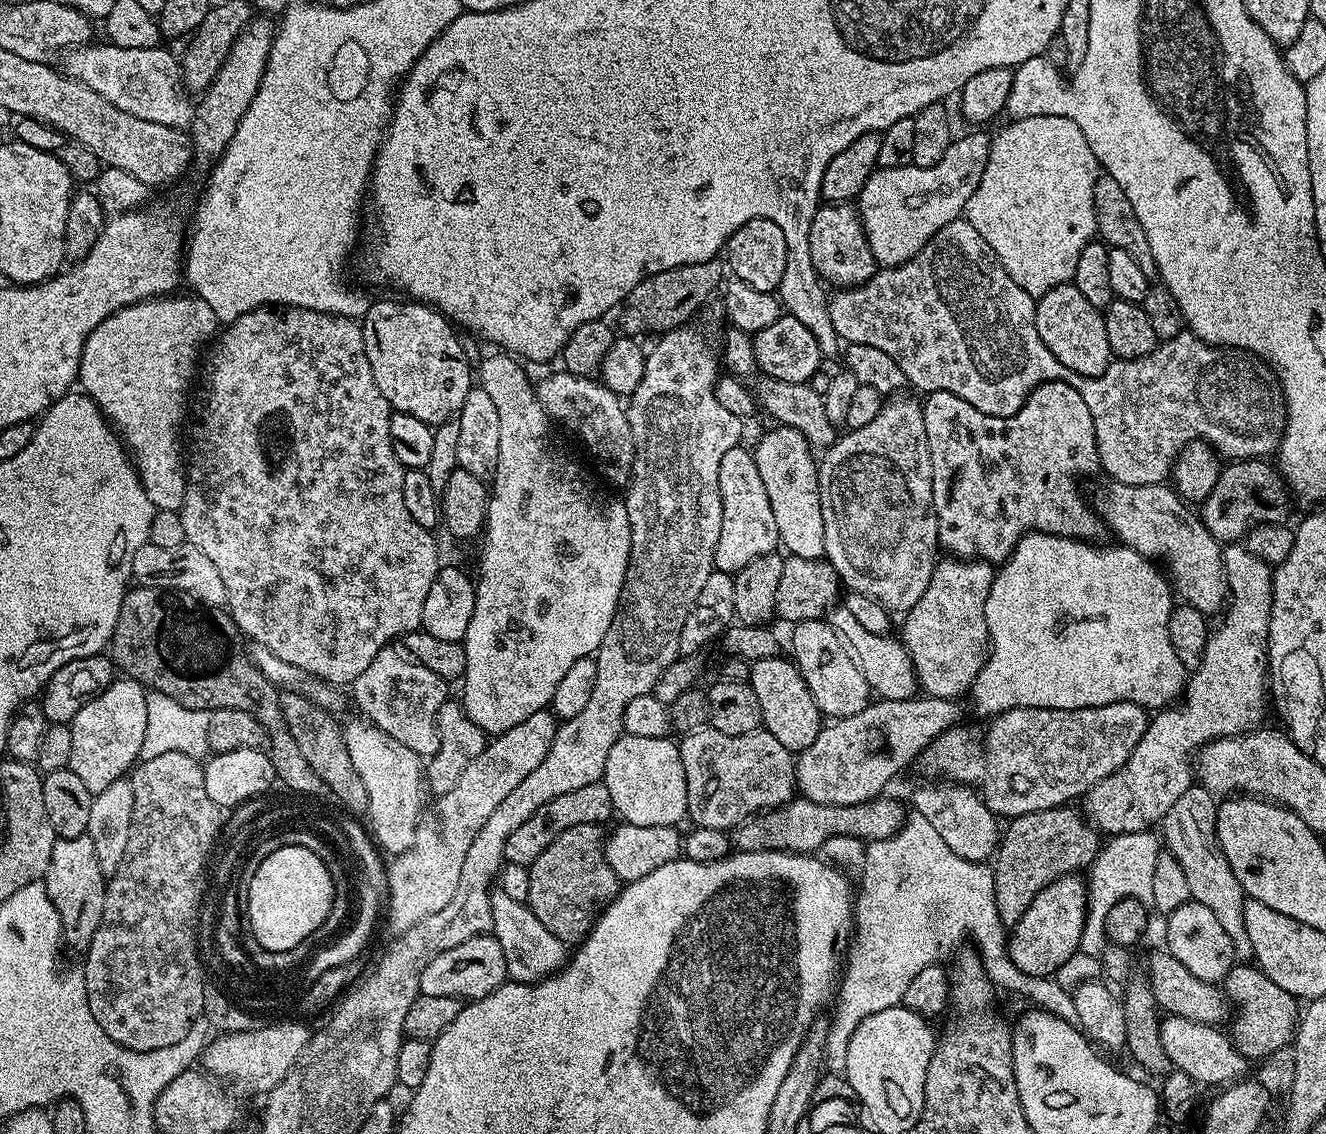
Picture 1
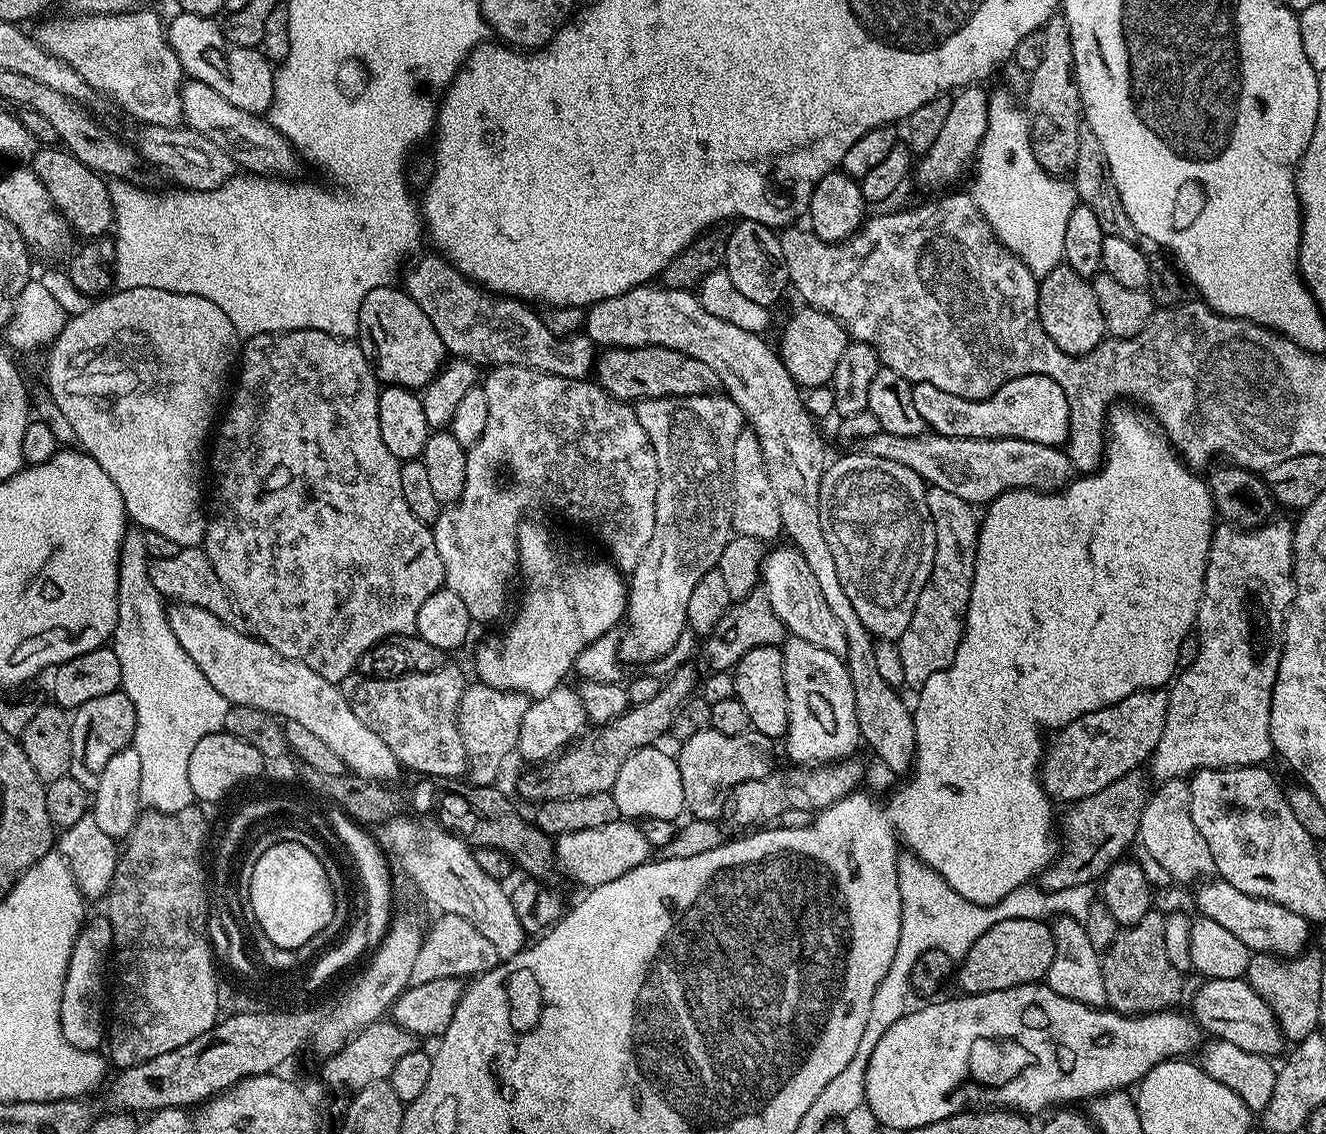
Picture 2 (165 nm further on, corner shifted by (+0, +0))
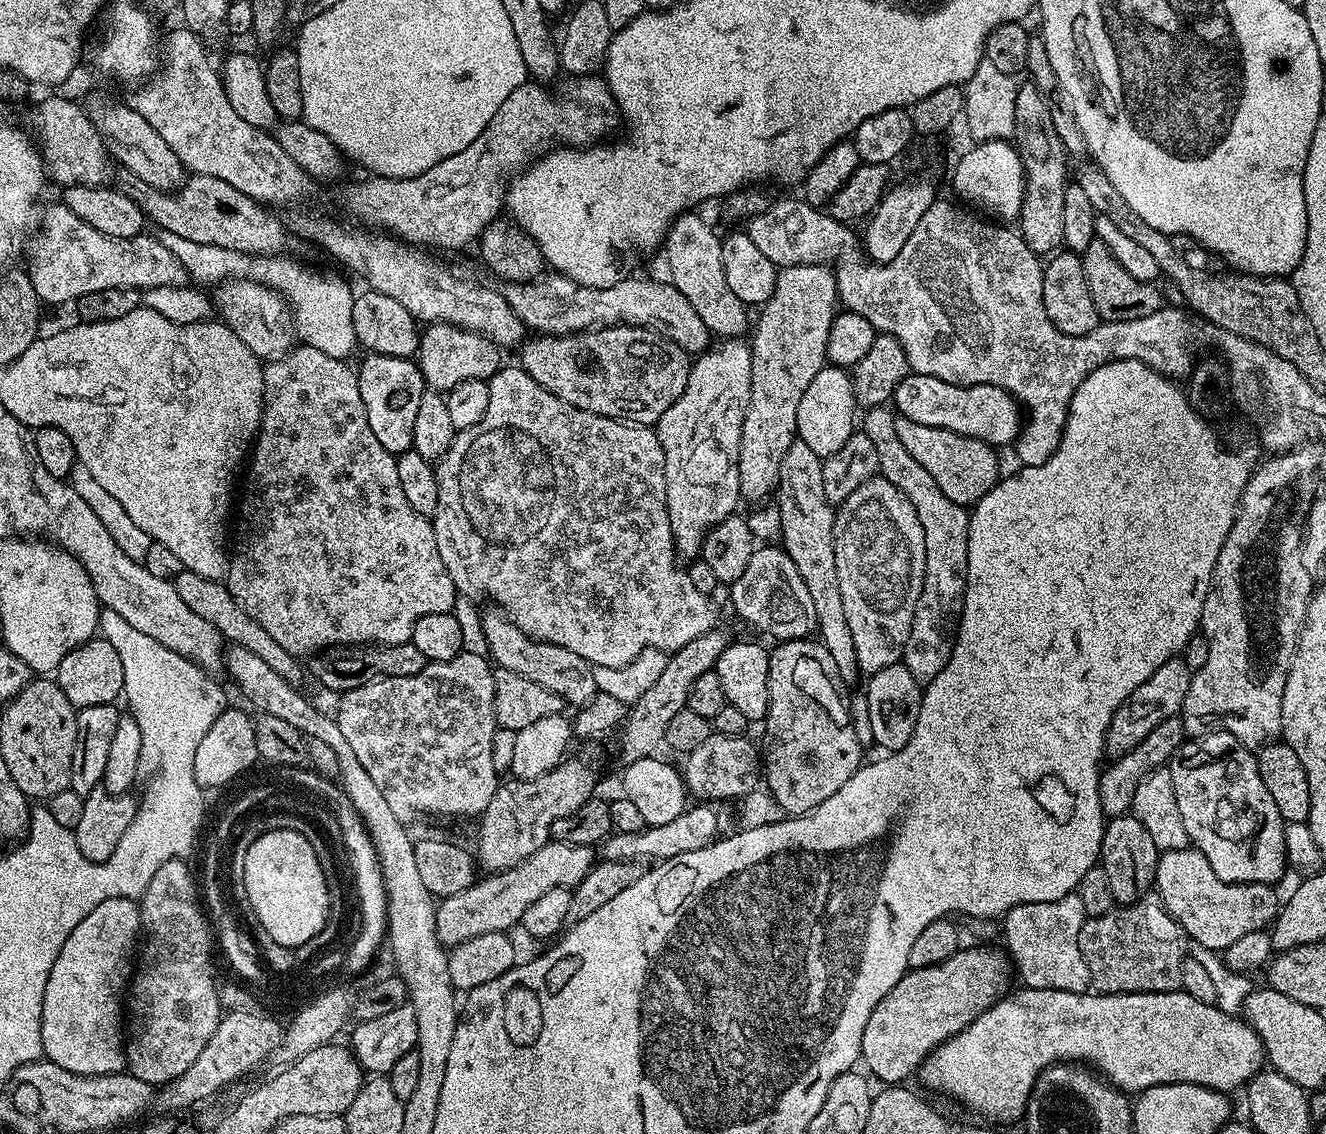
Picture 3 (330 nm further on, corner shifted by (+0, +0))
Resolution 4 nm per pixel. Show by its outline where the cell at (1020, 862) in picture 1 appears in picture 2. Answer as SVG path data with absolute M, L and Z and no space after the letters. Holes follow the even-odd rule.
M1140 770L1128 772L1118 778L1118 782L1110 782L1106 790L1098 790L1098 794L1090 794L1069 807L1072 809L1064 816L1068 845L1065 848L1063 845L1059 859L1040 873L1038 883L1041 888L1053 892L1099 881L1127 853L1124 851L1137 843L1142 810L1150 795L1149 777L1142 773Z

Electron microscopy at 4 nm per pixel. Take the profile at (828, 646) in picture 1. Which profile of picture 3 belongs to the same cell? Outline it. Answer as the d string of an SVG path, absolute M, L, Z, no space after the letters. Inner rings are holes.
M807 638L801 640L785 640L777 643L771 649L768 661L770 662L770 670L768 671L768 714L762 721L764 727L764 748L762 744L762 776L766 781L767 791L782 806L782 810L787 812L789 817L802 816L805 812L812 812L822 802L826 802L826 798L830 798L830 794L834 794L838 790L842 790L842 786L846 786L846 782L855 772L860 769L862 763L862 745L858 742L858 738L854 734L854 726L852 725L852 714L846 700L840 697L840 692L836 689L838 685L836 667L834 666L834 658L830 658L830 650L826 650L826 646L821 644L819 639Z

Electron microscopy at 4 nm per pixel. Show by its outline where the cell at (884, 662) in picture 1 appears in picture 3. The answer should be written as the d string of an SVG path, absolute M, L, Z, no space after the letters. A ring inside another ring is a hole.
M766 544L753 549L745 573L729 585L728 592L735 612L775 641L807 639L817 631L817 611L810 590L783 547Z

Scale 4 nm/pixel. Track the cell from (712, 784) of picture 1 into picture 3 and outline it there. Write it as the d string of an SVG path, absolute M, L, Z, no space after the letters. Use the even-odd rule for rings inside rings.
M713 734L698 746L698 750L687 753L688 760L682 767L682 779L685 789L692 792L700 802L732 800L750 794L758 788L762 780L762 760L758 748L748 741L747 735L717 736Z

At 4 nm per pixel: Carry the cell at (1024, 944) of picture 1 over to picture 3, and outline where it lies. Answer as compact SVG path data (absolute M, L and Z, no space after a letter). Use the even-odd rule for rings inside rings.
M964 946L938 966L913 968L904 973L898 986L894 986L894 990L890 990L890 994L886 994L886 998L882 998L882 1002L878 1002L878 1006L874 1006L874 1010L870 1014L870 1022L866 1022L866 1030L862 1030L860 1054L862 1064L865 1064L863 1067L873 1077L876 1075L881 1080L879 1082L881 1085L896 1086L907 1081L904 1079L911 1072L913 1075L919 1069L925 1057L933 1049L954 1034L966 1030L966 1026L970 1026L970 1022L974 1022L974 1018L978 1018L1000 997L1008 995L1013 987L1014 965L1007 951L997 948L968 948L968 946Z

